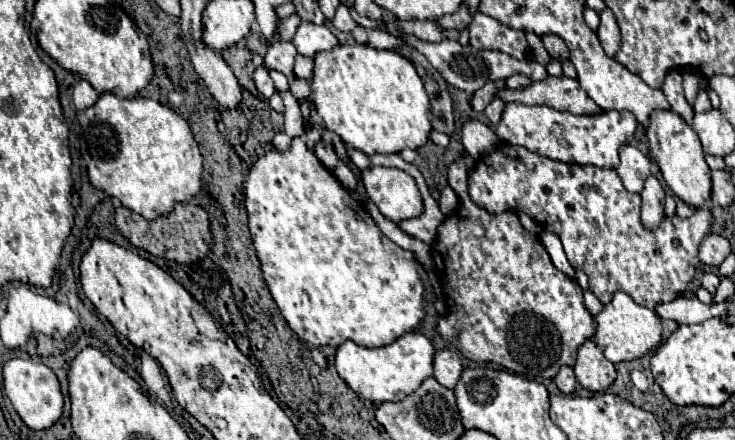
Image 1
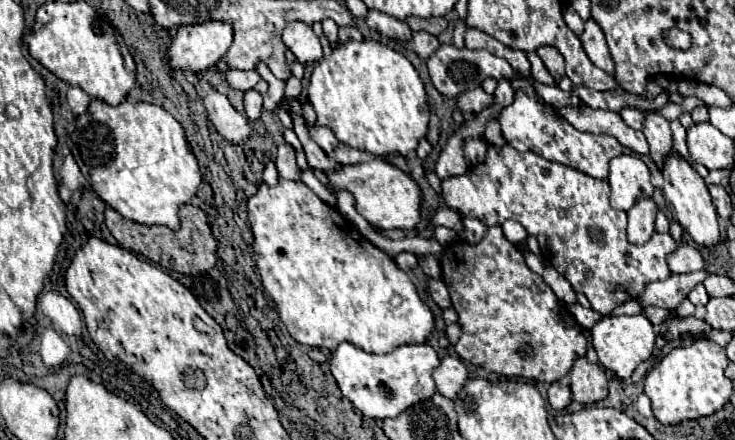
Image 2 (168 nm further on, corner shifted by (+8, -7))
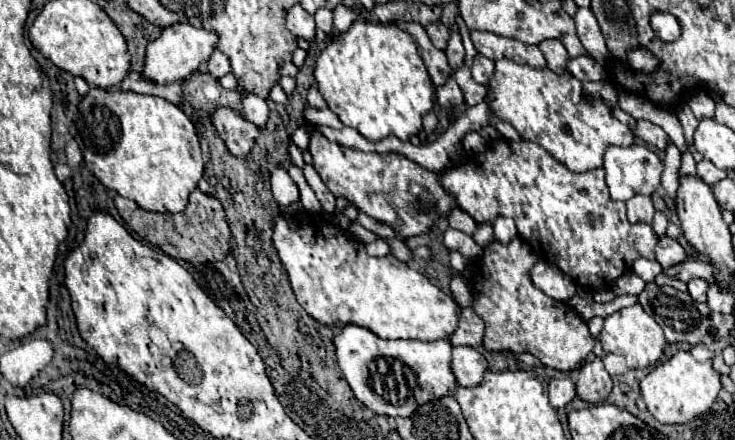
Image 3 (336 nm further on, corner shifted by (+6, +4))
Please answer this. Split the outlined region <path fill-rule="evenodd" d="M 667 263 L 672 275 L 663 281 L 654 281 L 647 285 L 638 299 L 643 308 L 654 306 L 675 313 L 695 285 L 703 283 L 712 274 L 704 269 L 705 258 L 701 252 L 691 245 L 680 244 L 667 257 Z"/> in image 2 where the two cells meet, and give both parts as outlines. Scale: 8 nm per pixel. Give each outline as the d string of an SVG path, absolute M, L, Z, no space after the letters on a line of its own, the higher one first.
M680 244L680 247L667 257L667 263L671 274L694 273L705 267L705 258L691 245Z
M704 268L694 273L672 274L663 281L649 283L638 300L643 308L654 306L675 313L677 307L684 298L688 298L689 292L695 288L695 285L703 283L703 280L711 274Z

